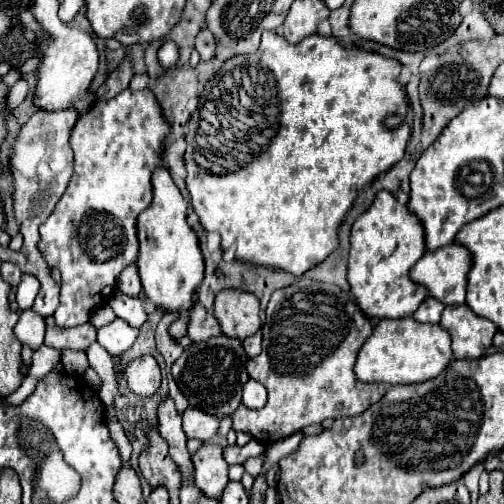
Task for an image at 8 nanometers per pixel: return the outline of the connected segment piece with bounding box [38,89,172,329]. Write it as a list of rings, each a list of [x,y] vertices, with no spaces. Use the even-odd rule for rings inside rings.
[[[126,89],[114,99],[96,101],[88,113],[78,117],[70,137],[74,151],[74,173],[56,209],[48,221],[40,225],[38,241],[40,253],[48,267],[58,269],[62,275],[60,307],[54,313],[54,323],[58,329],[76,327],[88,321],[90,311],[112,295],[112,287],[116,287],[120,271],[136,261],[136,217],[152,203],[150,177],[156,167],[164,167],[162,153],[170,131],[170,121],[166,119],[154,93],[148,89]],[[96,215],[106,215],[110,227],[120,227],[120,237],[108,241],[110,247],[114,243],[120,247],[114,247],[110,257],[104,261],[94,261],[78,241],[80,223],[86,217]]]

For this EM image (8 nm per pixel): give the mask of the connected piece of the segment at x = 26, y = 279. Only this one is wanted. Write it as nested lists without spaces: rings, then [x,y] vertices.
[[[22,275],[22,281],[18,285],[18,291],[16,291],[16,301],[18,301],[18,307],[20,309],[30,309],[34,299],[36,299],[36,293],[40,291],[40,281],[38,277],[30,277],[30,275]]]

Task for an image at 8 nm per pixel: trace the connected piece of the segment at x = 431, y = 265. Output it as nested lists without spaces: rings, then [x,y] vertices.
[[[454,241],[436,251],[426,251],[424,257],[412,267],[410,279],[420,285],[426,285],[428,293],[440,299],[444,305],[460,305],[466,301],[466,285],[470,269],[472,269],[472,253],[464,245]]]

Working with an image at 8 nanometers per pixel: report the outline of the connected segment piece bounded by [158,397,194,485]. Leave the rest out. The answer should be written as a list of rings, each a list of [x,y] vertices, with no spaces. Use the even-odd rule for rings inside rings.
[[[168,397],[160,409],[158,409],[158,433],[166,439],[168,443],[168,453],[172,457],[172,461],[176,461],[180,475],[182,475],[182,483],[194,483],[194,465],[190,459],[190,453],[186,449],[186,435],[182,431],[182,417],[178,417],[176,407],[172,403],[172,399]]]

